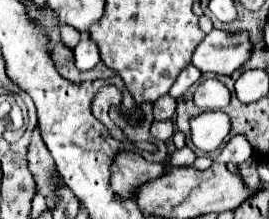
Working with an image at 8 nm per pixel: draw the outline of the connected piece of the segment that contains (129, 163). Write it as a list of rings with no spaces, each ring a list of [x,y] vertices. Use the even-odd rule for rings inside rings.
[[[120,151],[112,163],[112,191],[116,191],[116,195],[120,195],[122,199],[134,201],[136,187],[142,187],[144,183],[158,179],[164,173],[166,167],[162,163],[150,163],[136,153]]]

